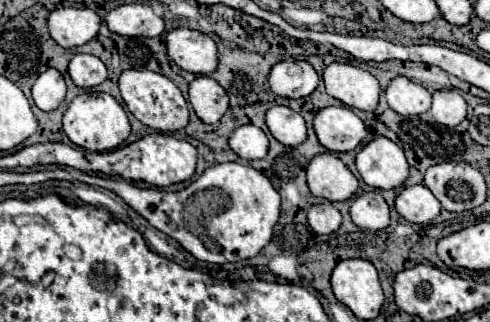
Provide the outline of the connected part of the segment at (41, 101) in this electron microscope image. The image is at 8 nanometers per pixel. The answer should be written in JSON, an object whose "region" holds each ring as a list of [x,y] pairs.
{"region":[[[49,67],[33,83],[33,101],[41,111],[55,111],[65,99],[65,79],[63,75]]]}

